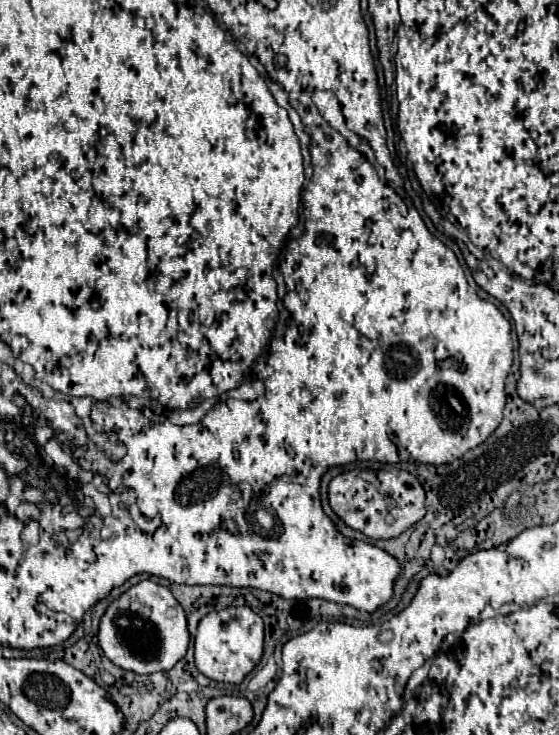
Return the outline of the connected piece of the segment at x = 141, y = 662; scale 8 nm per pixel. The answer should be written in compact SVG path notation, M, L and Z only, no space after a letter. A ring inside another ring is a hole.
M150 579L130 587L118 599L114 599L100 619L98 645L104 655L118 667L140 675L172 669L188 649L190 633L186 627L186 615L180 603L174 599L168 587Z

